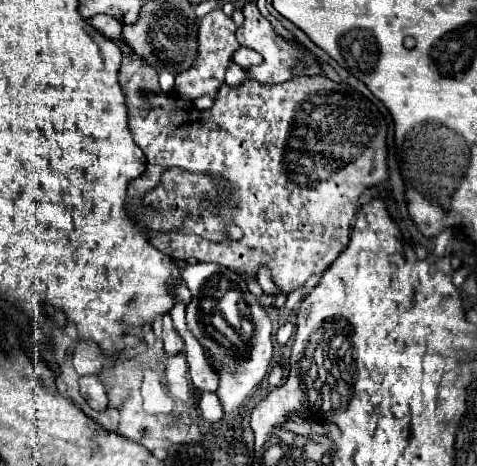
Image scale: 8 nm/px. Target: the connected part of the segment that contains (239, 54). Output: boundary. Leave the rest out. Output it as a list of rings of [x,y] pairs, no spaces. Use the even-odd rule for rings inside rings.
[[[240,47],[240,49],[234,53],[234,61],[236,61],[242,69],[248,69],[248,65],[260,65],[260,55],[258,55],[258,53],[252,53],[252,49]]]

